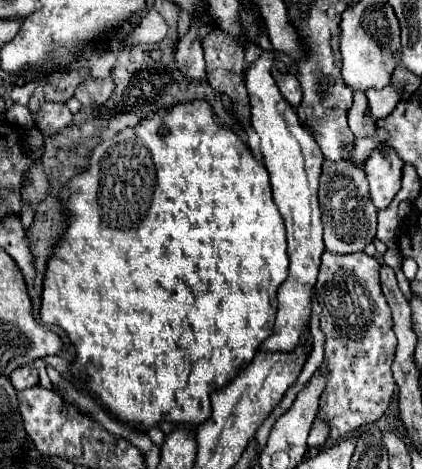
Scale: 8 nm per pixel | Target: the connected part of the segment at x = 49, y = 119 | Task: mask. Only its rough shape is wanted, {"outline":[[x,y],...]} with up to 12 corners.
{"outline":[[44,103],[36,127],[56,133],[72,121],[66,103]]}

